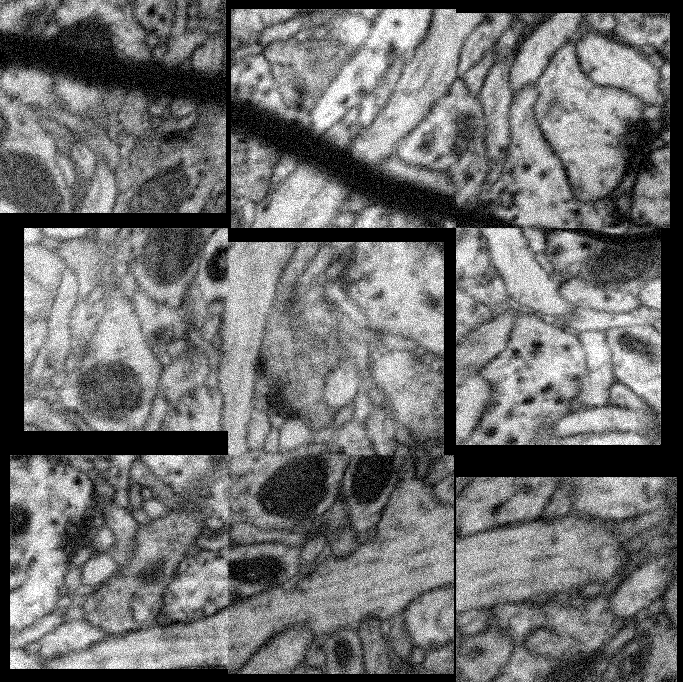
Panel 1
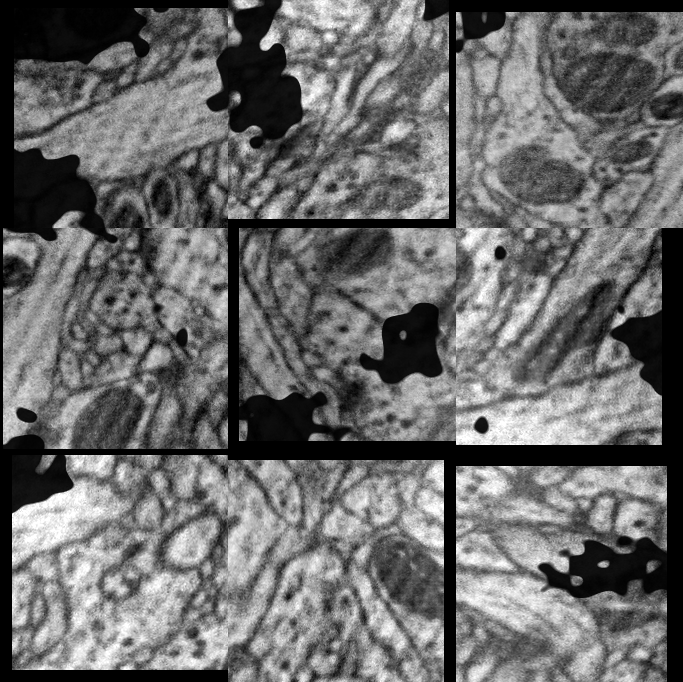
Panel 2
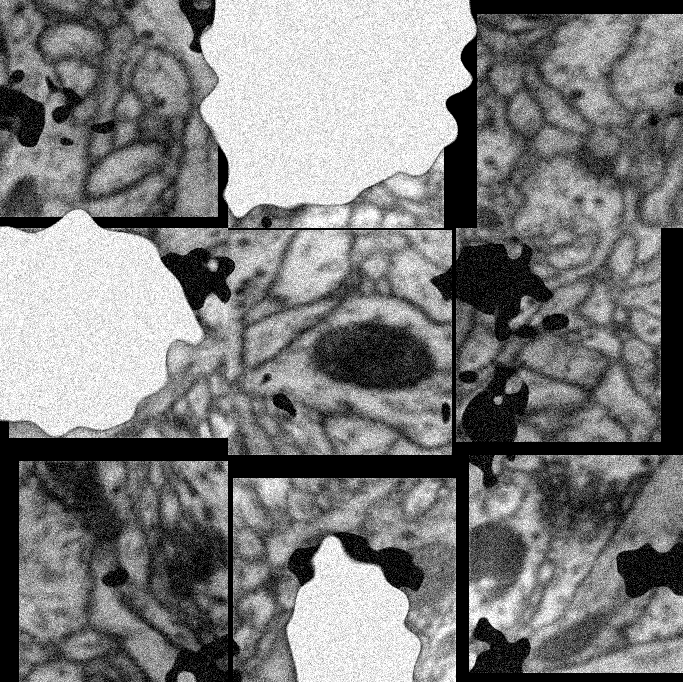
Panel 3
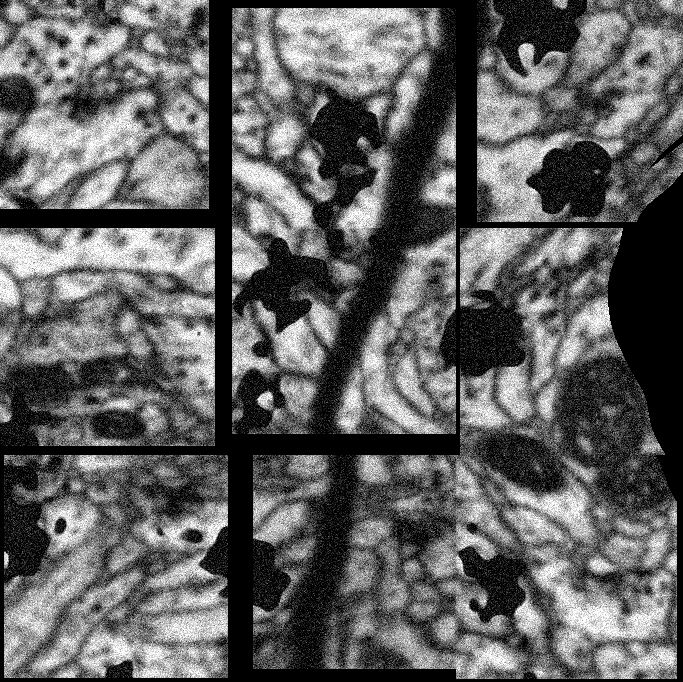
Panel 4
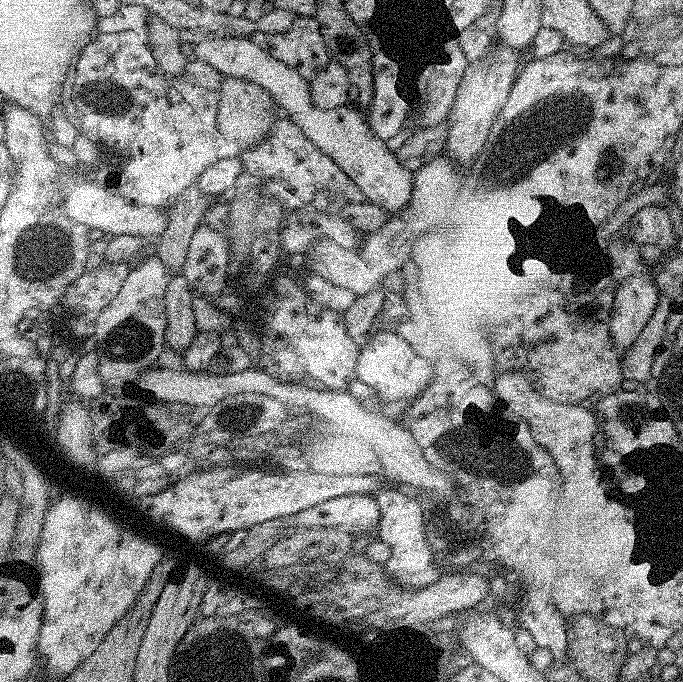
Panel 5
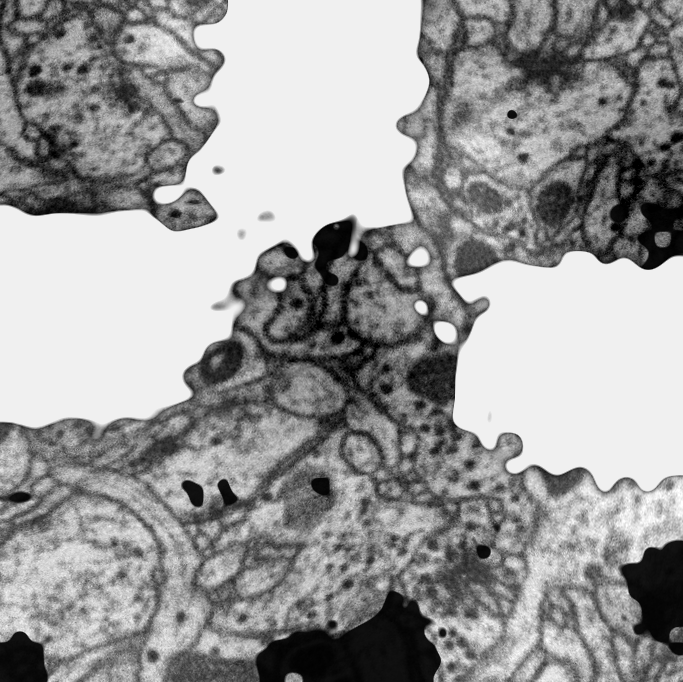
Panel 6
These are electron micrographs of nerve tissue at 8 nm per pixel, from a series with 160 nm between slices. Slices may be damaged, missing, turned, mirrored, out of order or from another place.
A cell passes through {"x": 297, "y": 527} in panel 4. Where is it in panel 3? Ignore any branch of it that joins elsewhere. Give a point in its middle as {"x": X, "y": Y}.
{"x": 366, "y": 216}

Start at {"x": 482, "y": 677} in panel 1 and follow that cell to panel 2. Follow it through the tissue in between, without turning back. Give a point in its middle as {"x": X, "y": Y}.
{"x": 56, "y": 626}

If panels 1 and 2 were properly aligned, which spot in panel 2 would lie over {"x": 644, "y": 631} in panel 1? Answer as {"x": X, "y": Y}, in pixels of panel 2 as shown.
{"x": 215, "y": 578}

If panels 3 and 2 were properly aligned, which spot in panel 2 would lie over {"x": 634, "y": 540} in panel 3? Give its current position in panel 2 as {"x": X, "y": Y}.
{"x": 586, "y": 268}

